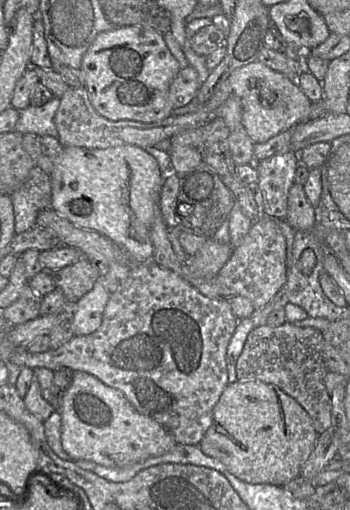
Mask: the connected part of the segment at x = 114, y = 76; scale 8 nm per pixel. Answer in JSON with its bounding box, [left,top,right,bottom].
[80,26,181,123]

